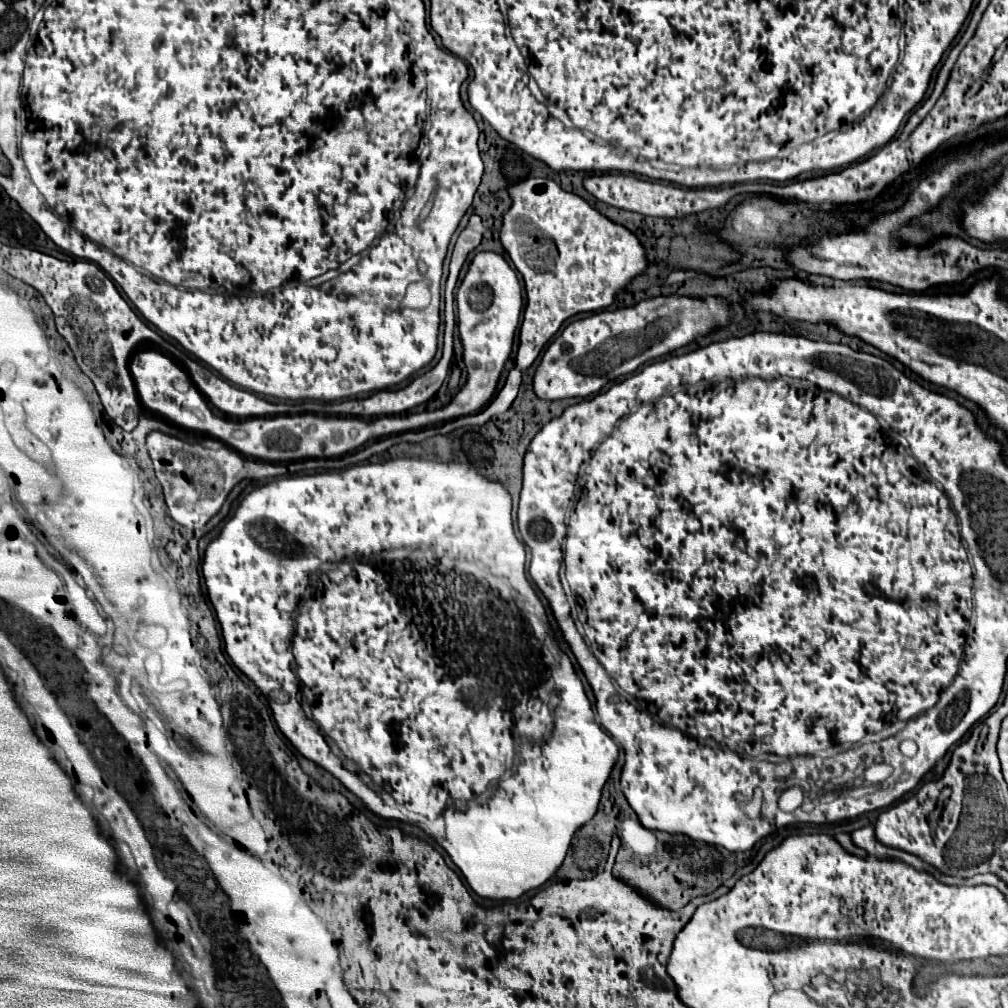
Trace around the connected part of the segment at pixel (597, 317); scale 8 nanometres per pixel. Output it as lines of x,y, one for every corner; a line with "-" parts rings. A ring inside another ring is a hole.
659,296
643,300
631,308
601,310
585,320
569,324
557,340
545,350
541,364
533,378
533,388
539,398
585,398
599,392
609,380
627,376
637,366
673,352
697,336
727,324
729,302
723,298
687,298
687,296

